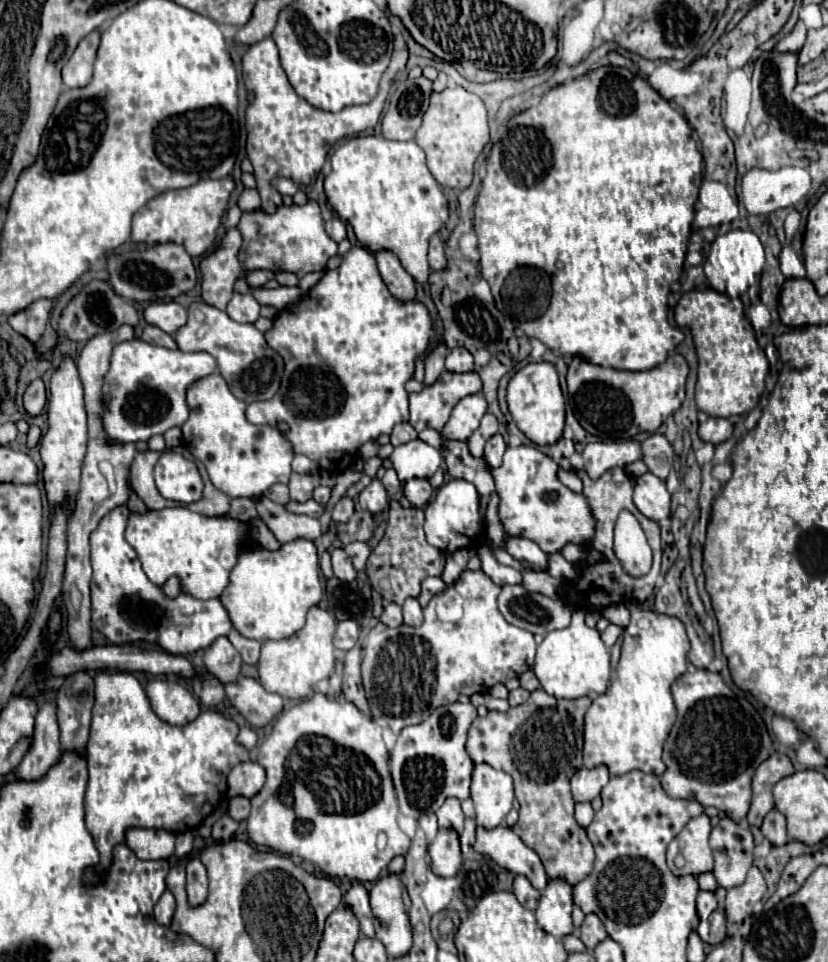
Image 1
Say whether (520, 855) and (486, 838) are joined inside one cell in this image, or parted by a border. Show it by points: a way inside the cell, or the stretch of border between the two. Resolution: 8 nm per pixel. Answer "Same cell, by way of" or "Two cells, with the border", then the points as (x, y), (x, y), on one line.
Same cell, by way of (519, 849)

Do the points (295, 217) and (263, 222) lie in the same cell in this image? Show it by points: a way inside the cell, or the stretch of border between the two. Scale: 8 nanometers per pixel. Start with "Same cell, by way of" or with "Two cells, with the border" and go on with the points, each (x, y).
Same cell, by way of (275, 221)

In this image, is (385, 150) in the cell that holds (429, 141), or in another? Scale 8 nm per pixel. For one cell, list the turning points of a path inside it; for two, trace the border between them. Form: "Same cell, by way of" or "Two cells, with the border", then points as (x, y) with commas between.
Two cells, with the border (416, 143), (426, 154), (427, 166), (432, 177), (444, 189)

